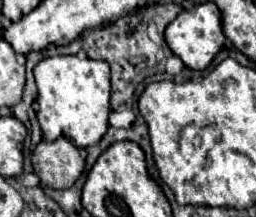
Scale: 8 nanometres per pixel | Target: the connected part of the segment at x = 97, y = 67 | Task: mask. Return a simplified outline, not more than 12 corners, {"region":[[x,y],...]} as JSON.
{"region":[[52,56],[34,66],[46,142],[98,144],[110,66]]}

